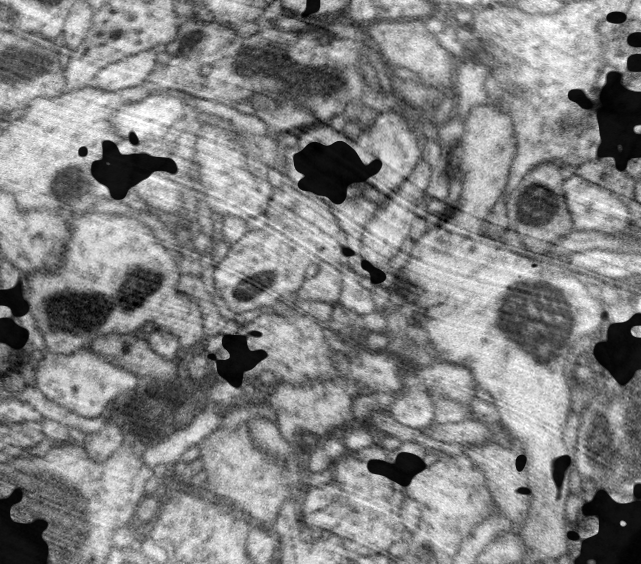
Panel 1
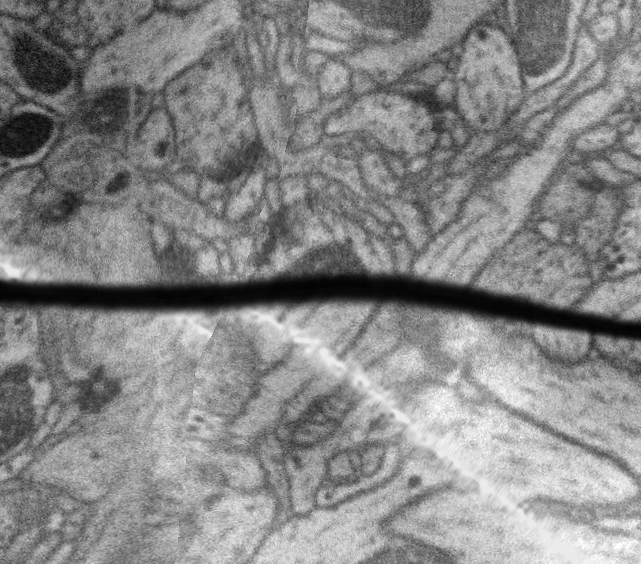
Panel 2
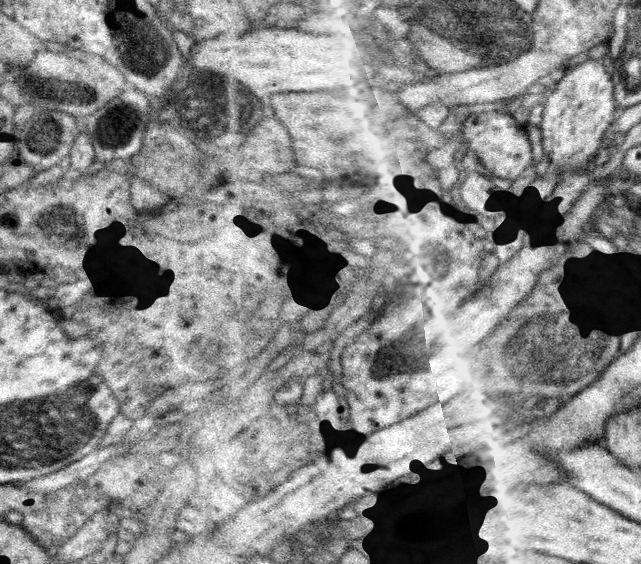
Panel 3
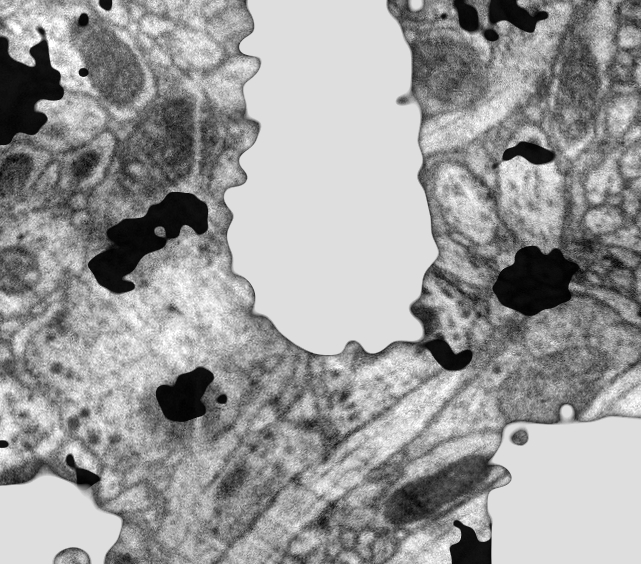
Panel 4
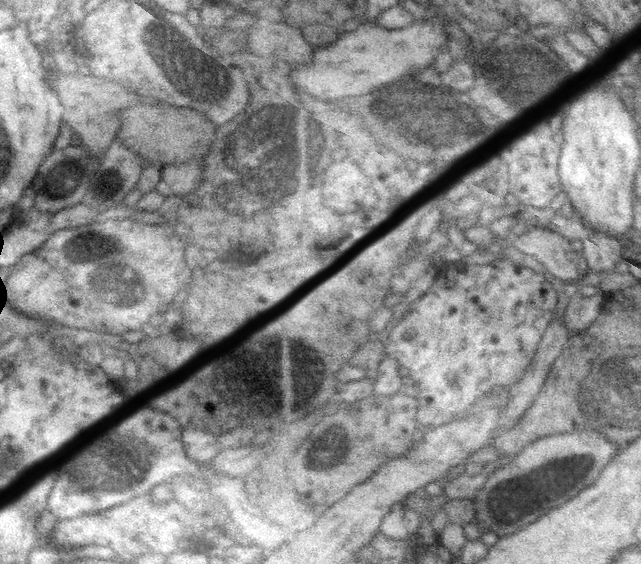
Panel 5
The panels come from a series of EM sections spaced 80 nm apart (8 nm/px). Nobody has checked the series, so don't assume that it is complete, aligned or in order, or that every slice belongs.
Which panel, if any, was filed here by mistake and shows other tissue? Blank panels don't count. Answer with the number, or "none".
1

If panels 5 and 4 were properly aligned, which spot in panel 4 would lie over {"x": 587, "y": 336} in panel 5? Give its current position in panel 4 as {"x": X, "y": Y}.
{"x": 512, "y": 340}

